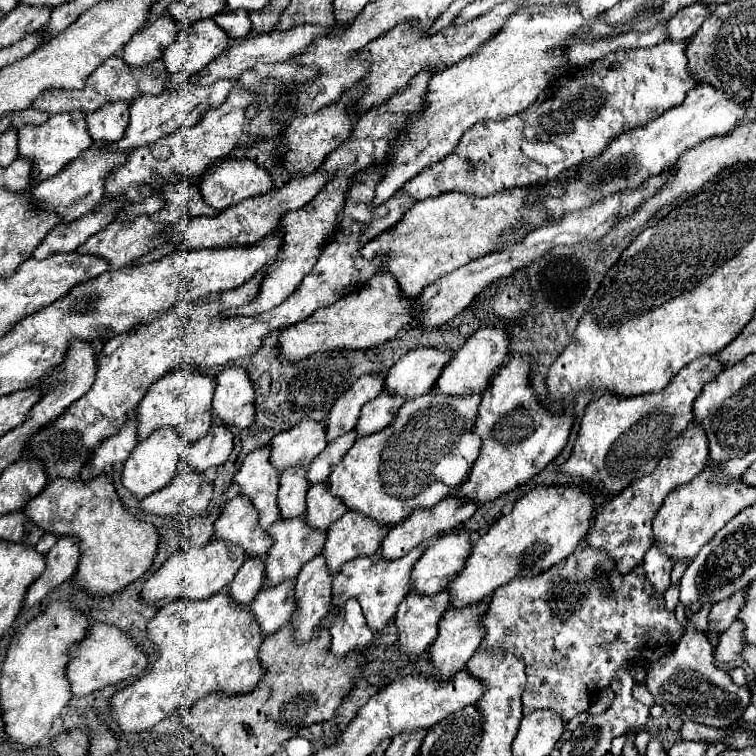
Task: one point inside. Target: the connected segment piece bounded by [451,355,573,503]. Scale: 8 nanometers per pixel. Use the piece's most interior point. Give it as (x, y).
(518, 437)

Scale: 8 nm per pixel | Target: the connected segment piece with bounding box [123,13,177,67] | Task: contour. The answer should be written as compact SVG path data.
M165 13L147 29L131 37L131 41L123 47L123 61L129 67L143 67L151 61L157 61L163 57L167 45L171 45L175 37L177 37L175 21L169 13Z

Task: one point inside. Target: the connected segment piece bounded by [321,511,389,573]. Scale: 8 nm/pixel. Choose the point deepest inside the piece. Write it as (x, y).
(353, 536)

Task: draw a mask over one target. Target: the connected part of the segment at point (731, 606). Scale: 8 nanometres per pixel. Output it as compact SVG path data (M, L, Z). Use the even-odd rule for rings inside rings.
M745 589L731 595L729 599L713 605L711 613L709 613L709 627L707 627L707 635L709 637L719 637L725 629L731 627L731 623L735 621L741 605L743 605L743 597L745 597Z

